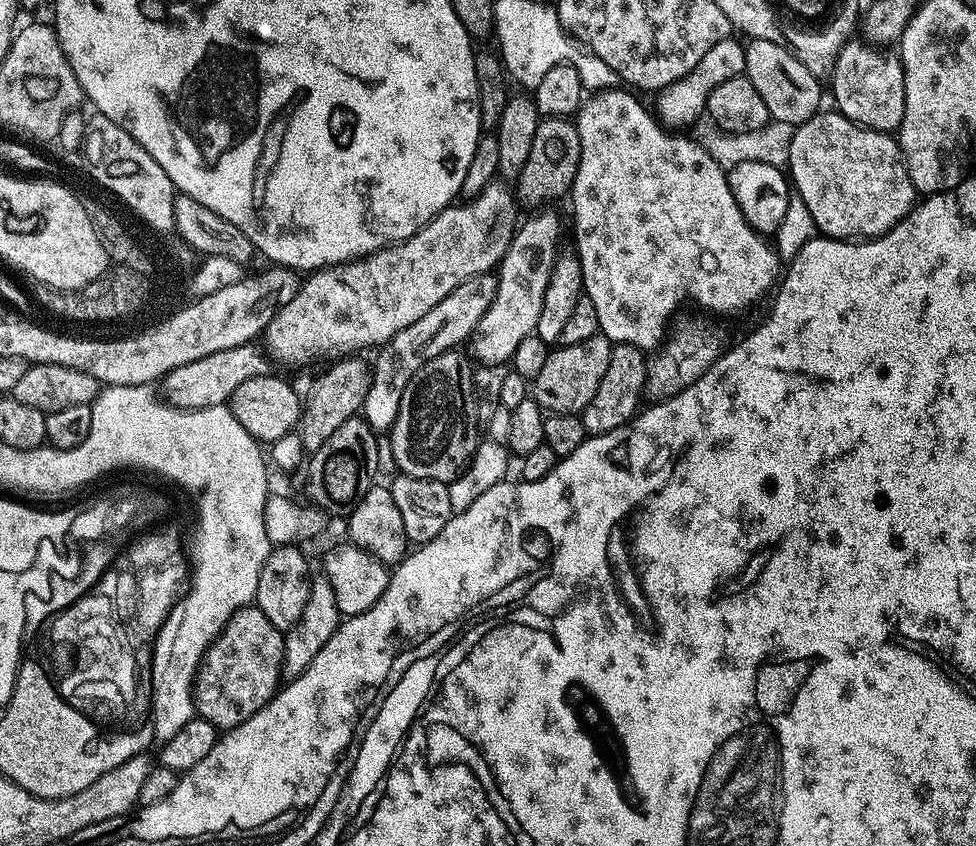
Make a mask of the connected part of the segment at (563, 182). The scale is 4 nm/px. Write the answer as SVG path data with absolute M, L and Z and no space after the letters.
M544 118L539 121L534 130L534 142L530 142L530 158L526 158L526 166L522 166L520 179L515 181L514 188L520 195L520 200L532 210L540 210L543 204L556 200L559 196L567 197L572 191L572 183L580 165L580 139L575 123L568 118Z

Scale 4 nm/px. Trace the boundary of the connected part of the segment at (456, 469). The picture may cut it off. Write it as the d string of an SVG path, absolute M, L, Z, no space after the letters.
M444 352L441 356L434 356L425 359L423 366L404 387L396 421L392 423L390 429L392 456L400 467L399 471L405 476L451 482L472 461L478 443L476 412L472 409L472 372L468 369L469 361L467 359L464 361L456 352Z

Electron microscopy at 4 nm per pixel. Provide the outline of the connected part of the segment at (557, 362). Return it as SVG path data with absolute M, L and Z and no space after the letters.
M598 334L594 338L586 338L586 342L574 342L574 346L560 344L553 347L542 370L538 370L535 380L531 381L531 399L548 414L557 412L575 416L583 413L590 398L594 398L594 390L598 390L598 382L602 382L602 374L606 374L606 366L610 366L612 345L613 341Z

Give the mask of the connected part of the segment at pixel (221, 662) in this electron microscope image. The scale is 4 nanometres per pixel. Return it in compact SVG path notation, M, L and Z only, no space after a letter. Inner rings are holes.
M255 606L237 608L209 645L192 685L194 712L217 730L236 728L276 695L284 667L284 635Z

